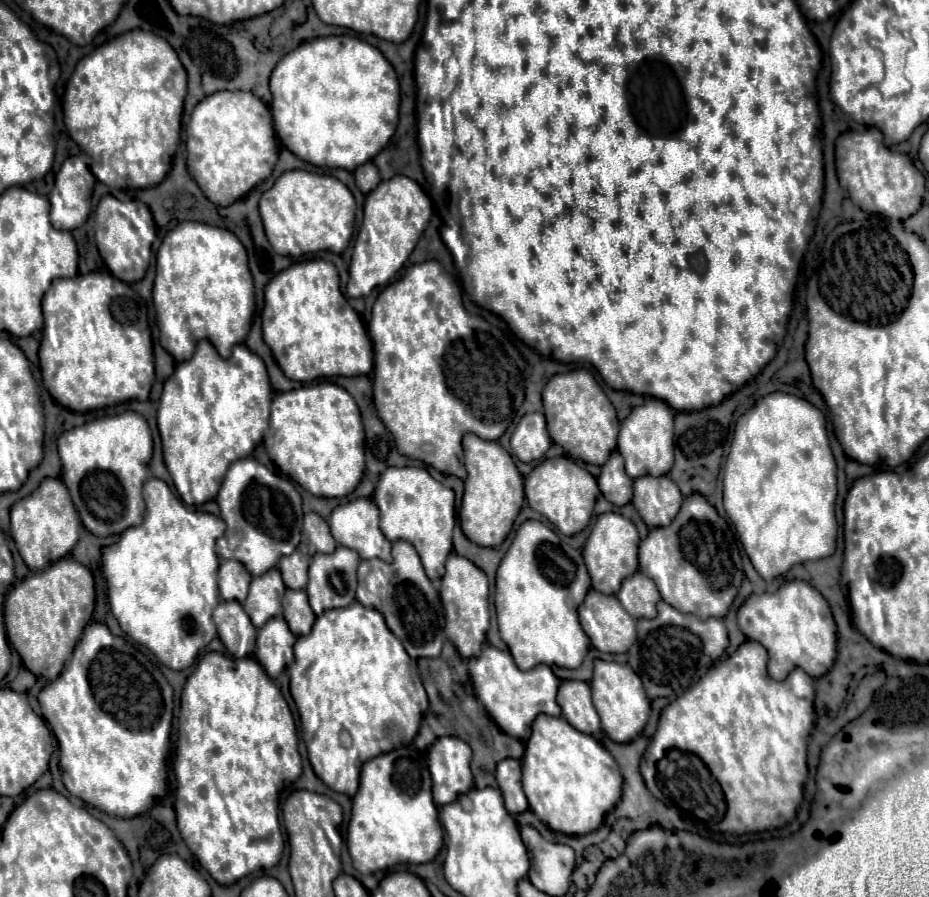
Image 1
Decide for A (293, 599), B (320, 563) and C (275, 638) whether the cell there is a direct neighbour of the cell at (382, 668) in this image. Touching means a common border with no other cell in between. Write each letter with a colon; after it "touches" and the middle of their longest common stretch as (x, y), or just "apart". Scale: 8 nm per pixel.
A: touches (310, 629)
B: touches (336, 608)
C: touches (293, 653)

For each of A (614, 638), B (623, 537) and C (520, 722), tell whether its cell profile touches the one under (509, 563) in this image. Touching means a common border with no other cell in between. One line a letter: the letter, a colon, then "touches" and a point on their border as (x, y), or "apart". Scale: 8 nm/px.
A: touches (579, 620)
B: touches (587, 571)
C: touches (525, 669)

